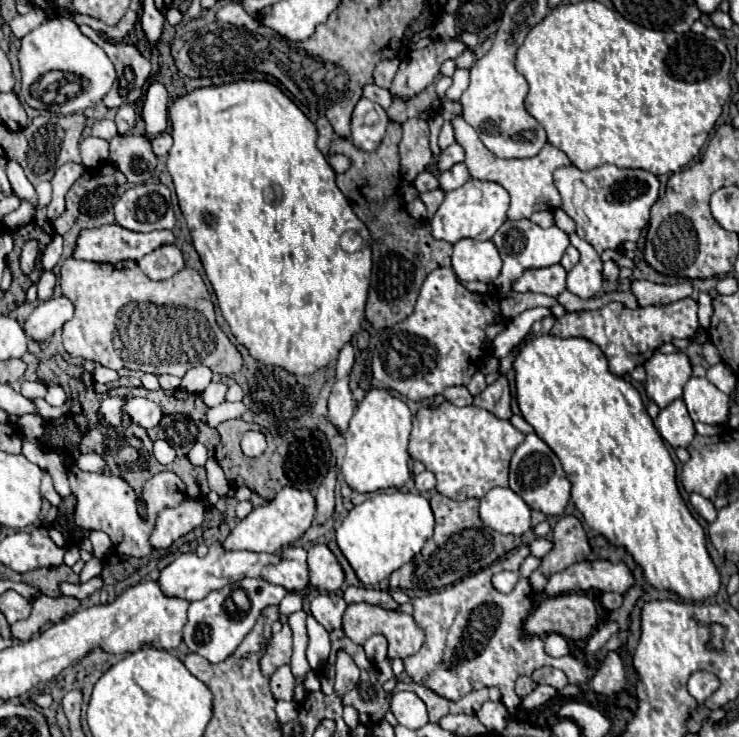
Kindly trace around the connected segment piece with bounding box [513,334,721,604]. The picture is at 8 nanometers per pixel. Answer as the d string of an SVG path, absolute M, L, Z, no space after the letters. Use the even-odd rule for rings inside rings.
M537 336L529 342L521 342L513 370L517 372L515 386L521 414L535 428L535 434L559 456L571 480L571 500L583 514L587 526L605 536L611 546L625 548L641 566L643 580L649 586L669 590L691 604L717 596L721 578L707 552L705 532L679 494L675 462L655 430L639 392L609 372L607 358L599 346L585 338Z

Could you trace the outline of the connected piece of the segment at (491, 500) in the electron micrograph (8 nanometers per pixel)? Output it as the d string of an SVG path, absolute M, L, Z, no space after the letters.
M491 488L481 498L481 520L501 532L521 536L531 530L531 508L511 488Z

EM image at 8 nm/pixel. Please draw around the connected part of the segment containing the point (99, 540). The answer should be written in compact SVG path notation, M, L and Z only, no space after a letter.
M93 530L91 534L89 534L89 540L91 540L91 544L93 544L93 552L111 552L111 540L109 540L109 536L105 536L105 532L97 532L97 530Z

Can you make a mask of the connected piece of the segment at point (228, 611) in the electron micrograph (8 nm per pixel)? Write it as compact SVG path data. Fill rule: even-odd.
M243 578L235 584L229 584L221 590L211 592L203 600L191 602L187 612L187 624L183 628L183 642L187 648L209 662L223 662L227 656L235 652L235 648L241 644L241 640L253 630L255 620L259 618L261 610L269 604L279 604L288 591L281 586L273 586L261 578ZM243 592L247 604L237 604L235 594Z

